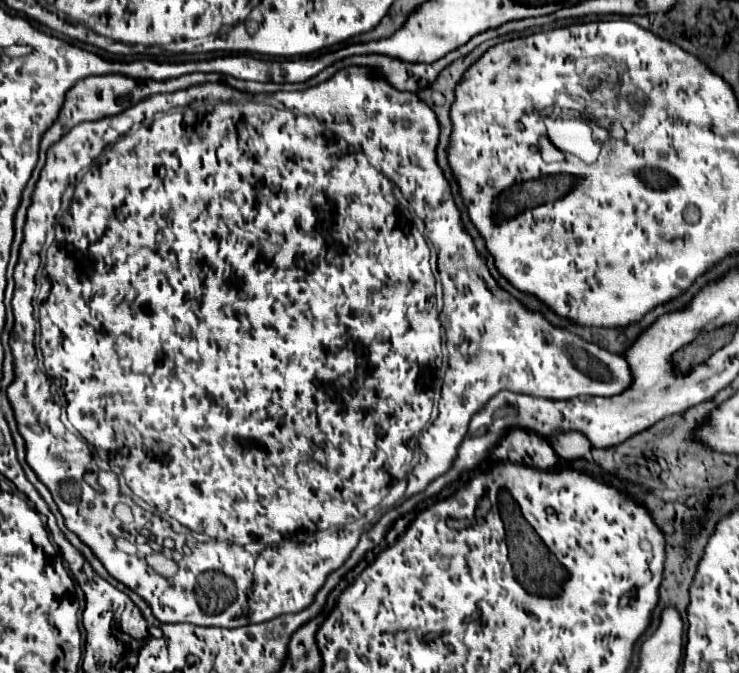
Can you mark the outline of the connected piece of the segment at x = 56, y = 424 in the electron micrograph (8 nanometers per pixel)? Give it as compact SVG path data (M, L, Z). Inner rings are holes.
M345 67L345 69L341 69L341 71L337 71L337 73L335 73L335 75L333 75L333 77L331 77L331 79L329 79L329 81L325 81L325 83L319 83L319 85L315 85L315 87L309 87L309 89L307 89L307 91L297 91L297 93L281 93L281 103L283 103L283 105L285 105L285 107L275 107L275 103L273 103L273 105L271 105L271 103L259 103L259 95L245 95L245 93L241 93L241 91L237 91L237 89L231 89L231 87L227 87L227 85L221 85L221 83L205 83L205 85L197 85L197 87L189 87L189 89L183 89L183 91L175 91L175 93L167 93L167 95L153 95L153 97L147 97L147 99L143 99L143 103L135 103L135 105L133 105L133 107L131 107L131 109L127 109L127 111L121 111L121 113L119 113L119 115L109 115L109 117L103 117L103 119L99 119L99 121L87 121L87 123L79 123L79 125L77 125L77 127L73 127L73 129L71 129L71 131L69 131L69 133L67 133L67 135L63 135L63 139L59 139L59 141L57 141L57 143L55 143L55 145L51 145L51 147L49 147L49 151L47 151L47 154L46 154L46 161L45 161L45 165L44 165L44 167L43 167L43 169L42 169L42 171L41 171L41 173L40 173L40 177L39 177L39 180L38 180L38 181L37 181L37 183L36 183L36 187L35 187L35 190L34 190L34 192L33 192L33 195L32 195L32 202L31 202L31 205L30 205L30 206L29 206L29 208L28 208L28 210L27 210L27 214L26 214L26 223L25 223L25 226L24 226L24 238L23 238L23 242L22 242L22 244L21 244L21 246L20 246L20 251L19 251L19 258L18 258L18 263L17 263L17 264L16 264L16 266L15 266L15 269L14 269L14 275L13 275L13 277L14 277L14 281L15 281L15 290L14 290L14 294L13 294L13 298L12 298L12 301L11 301L11 305L12 305L12 310L13 310L13 314L14 314L14 326L13 326L13 328L12 328L12 330L11 330L11 333L10 333L10 339L9 339L9 345L11 345L11 351L13 351L13 365L15 365L15 379L13 379L13 383L11 383L11 385L9 385L9 387L7 387L7 397L9 397L9 401L11 401L11 407L13 407L13 411L15 411L15 419L17 419L17 429L19 429L19 433L21 433L21 437L23 437L23 439L25 439L25 449L27 449L27 463L29 463L29 467L31 467L31 469L33 469L33 471L35 471L35 475L37 475L37 477L39 477L39 481L41 481L41 483L43 483L43 485L45 485L45 487L49 487L49 491L51 491L51 495L53 495L53 501L55 501L55 503L57 503L57 507L59 507L59 511L61 511L61 515L63 515L63 519L65 519L65 525L67 525L67 529L69 529L69 531L73 531L73 533L75 533L75 535L77 535L77 537L79 537L79 539L81 539L81 541L83 541L83 543L85 543L85 545L87 545L87 547L89 547L89 549L91 549L91 551L93 551L93 553L95 553L95 557L97 557L97 559L99 559L99 561L101 561L101 563L103 563L103 567L105 567L105 569L107 569L107 571L109 571L109 575L111 575L111 577L115 577L115 579L117 579L117 581L121 581L121 583L123 583L123 585L127 585L127 587L129 587L129 589L131 589L131 591L135 591L135 593L137 593L137 595L139 595L139 597L143 597L143 599L145 599L145 601L147 601L147 605L149 605L149 607L151 607L151 611L153 611L153 615L155 615L155 617L157 617L157 619L159 619L159 621L161 621L161 623L191 623L191 625L205 625L205 627L207 627L207 625L213 625L213 627L229 627L229 629L231 629L231 627L241 627L241 625L249 625L249 623L251 623L251 621L253 621L253 623L263 623L263 621L271 621L271 619L275 619L275 617L279 617L279 615L285 615L285 613L297 613L297 611L301 611L301 609L305 609L305 607L307 607L307 605L309 605L309 603L311 603L311 601L313 601L313 597L315 597L315 593L317 593L317 591L319 591L319 587L321 587L321 585L323 585L323 583L325 583L325 579L327 579L327 575L329 575L329 573L331 573L331 571L335 571L335 569L337 569L337 567L341 567L341 565L343 565L343 561L345 561L345 559L347 559L347 557L349 557L349 553L351 553L351 551L353 551L353 549L355 549L355 545L357 545L357 541L359 541L359 535L361 535L361 533L363 533L363 531L365 531L365 529L367 529L367 527L371 527L371 523L375 523L375 521L378 521L378 520L379 520L379 519L380 519L380 518L381 518L381 517L382 517L382 515L383 515L383 514L384 514L384 513L385 513L385 512L386 512L386 511L388 511L388 510L389 510L389 509L391 509L391 508L393 508L393 507L397 507L397 505L400 505L400 504L401 504L401 503L402 503L402 502L403 502L403 501L404 501L404 500L405 500L405 499L407 499L407 498L409 498L409 497L411 497L411 496L412 496L412 495L414 495L414 494L416 494L416 493L417 493L417 491L423 491L423 489L425 489L425 487L427 487L427 485L429 485L429 481L431 481L431 479L437 479L437 477L439 477L439 475L443 475L443 473L445 473L445 471L447 471L447 469L449 469L449 467L451 467L451 463L453 463L453 459L455 459L455 455L457 455L457 447L459 447L459 443L461 443L461 441L463 441L463 437L465 437L465 433L467 433L467 425L469 425L469 419L471 419L471 415L473 415L473 413L475 413L475 411L479 411L479 409L481 409L481 407L483 407L483 405L485 405L485 403L487 403L487 401L489 401L489 399L491 399L491 397L493 397L493 395L495 395L495 393L499 393L499 391L501 391L501 389L509 389L509 391L517 391L517 393L527 393L527 395L537 395L537 397L549 397L549 399L571 399L571 397L575 397L575 395L603 395L603 397L613 397L613 395L619 395L619 393L623 393L623 391L625 391L625 389L627 389L627 387L629 387L629 385L631 385L631 383L633 383L633 375L631 375L631 367L629 367L629 363L627 363L627 361L625 361L625 359L623 359L623 357L621 357L621 355L613 355L613 353L609 353L609 351L605 351L605 349L601 349L601 347L597 347L597 345L591 345L591 343L585 343L585 341L583 341L583 339L579 339L579 337L577 337L577 335L573 335L573 333L569 333L569 331L567 331L567 329L555 329L555 327L551 327L551 325L549 325L549 323L547 323L547 321L545 321L545 317L543 317L543 315L539 315L539 313L531 313L531 311L527 311L527 309L525 309L525 307L523 307L523 305L521 305L521 303L519 303L519 301L515 301L515 299L513 299L513 297L511 297L511 295L509 295L509 293L505 293L505 291L503 291L503 289L501 289L501 287L499 287L499 285L497 285L497 283L495 283L495 279L493 279L493 277L491 277L491 275L489 275L489 269L487 269L487 265L485 265L485 259L483 259L483 257L479 257L479 255L477 255L477 249L475 249L475 245L473 245L473 239L471 239L471 237L469 237L469 235L467 235L467 233L465 233L465 229L463 229L463 225L461 225L461 213L459 213L459 209L457 209L457 205L455 205L455 201L453 201L453 197L451 197L451 189L449 189L449 183L447 183L447 181L445 181L445 177L443 177L443 173L441 173L441 169L439 169L439 165L437 165L437 163L435 163L435 145L437 145L437 141L439 141L439 123L437 123L437 117L435 117L435 113L433 113L433 111L431 111L431 109L429 109L429 107L427 107L427 105L425 105L425 103L423 103L423 101L421 101L421 99L419 99L419 97L417 97L417 95L415 95L415 93L407 93L407 91L397 91L397 89L393 89L393 87L391 87L391 85L389 85L389 83L383 83L383 79L373 79L373 77L371 77L371 73L369 73L369 69L365 69L365 67ZM347 131L351 131L351 135L353 135L353 143L351 143L351 145L353 145L353 147L351 147L351 145L349 145L349 143L347 143ZM83 169L85 169L85 175L83 175L83 179L81 179L81 181L79 181L79 183L77 183L77 185L75 185L75 193L73 193L73 201L71 201L71 203L69 203L69 207L67 207L67 211L65 211L65 215L59 215L59 217L56 217L56 215L57 215L57 214L58 214L58 213L59 213L59 209L60 209L60 207L61 207L61 202L62 202L62 196L63 196L63 193L64 193L64 191L65 191L65 190L66 190L66 188L67 188L67 185L71 185L71 183L75 183L75 179L77 179L77 173L79 173L79 171L83 171ZM393 183L395 183L395 185L397 185L397 187L399 187L399 189L401 189L401 191L403 191L403 195L407 195L407 201L409 201L409 203L411 203L411 207L413 207L413 209L414 209L414 218L420 218L420 219L421 219L421 220L422 220L422 221L423 221L423 222L424 222L424 224L425 224L425 235L427 235L427 239L428 239L428 240L429 240L429 241L430 241L430 242L431 242L431 243L432 243L432 246L433 246L433 247L435 247L435 251L437 251L437 271L439 271L439 281L441 281L441 285L443 285L443 301L445 301L445 305L443 305L443 311L441 311L441 315L439 315L439 313L437 313L437 309L435 309L435 277L433 277L433 273L431 273L431 267L429 267L429 245L427 245L427 241L425 241L425 237L423 237L423 235L421 235L421 233L419 233L419 231L417 231L417 227L415 227L415 225L413 225L413 221L411 221L411 213L409 213L409 211L407 211L407 209L405 209L405 207L399 207L399 201L397 201L397 199L395 199L395 195L393 195ZM51 229L55 229L55 241L53 241L53 243L51 243L51 247L49 247L49 249L47 249L47 253L45 253L45 267L43 267L43 269L41 269L41 289L39 289L39 295L37 295L37 305L39 305L39 325L41 325L41 341L39 341L39 346L40 346L40 349L41 349L41 353L43 353L43 365L45 365L45 371L47 371L47 375L45 375L45 373L43 373L43 371L41 371L41 369L39 369L39 365L37 365L37 355L36 355L36 349L35 349L35 334L36 334L36 332L37 332L37 327L36 327L36 326L37 326L37 323L38 323L38 322L37 322L37 320L36 320L36 318L35 318L35 316L34 316L34 314L33 314L33 307L32 307L32 300L33 300L33 298L34 298L34 296L35 296L35 291L36 291L36 286L37 286L37 285L36 285L36 275L37 275L37 270L39 270L39 268L40 268L40 266L41 266L41 264L40 264L40 263L39 263L39 262L41 262L41 258L40 258L40 256L39 256L39 255L38 255L38 254L40 254L40 252L41 252L41 251L42 251L42 246L43 246L43 245L44 245L44 243L45 243L45 240L46 240L46 237L47 237L47 233L48 233L48 230L51 230ZM439 317L441 317L441 323L443 323L443 329L445 329L445 345L447 345L447 351L449 351L449 361L448 361L448 368L447 368L447 373L445 373L445 381L443 381L443 389L441 389L441 397L440 397L440 400L439 400L439 405L438 405L438 416L437 416L437 418L436 418L436 419L435 419L435 421L433 421L433 423L431 423L431 425L429 425L429 427L427 427L427 431L426 431L426 433L424 433L424 434L422 434L422 437L419 437L419 433L421 433L421 429L423 429L423 427L425 427L425 423L427 423L427 421L429 421L429 417L431 417L431 409L433 409L433 397L435 397L435 391L437 391L437 389L439 389L439 383L441 383L441 379L439 379L439 359L441 359L441 323L439 323ZM119 347L121 347L121 349L123 349L123 351L125 351L125 353L127 353L127 355L131 355L131 361L127 361L127 367L115 367L115 351L119 351ZM47 377L49 377L49 379L51 379L51 381L53 381L53 383L55 383L55 387L57 387L57 391L59 391L59 393L61 393L61 395L63 395L63 399L65 399L65 409L67 409L67 417L69 417L69 423L71 423L71 425L73 425L73 427L75 427L75 429L77 429L77 433L79 433L79 435L81 435L81 437L83 437L83 439L81 439L81 437L79 437L79 435L75 435L75 433L71 433L71 431L69 431L69 429L67 429L67 427L65 427L65 425L63 425L63 423L61 423L61 419L59 419L59 415L61 415L61 407L59 407L59 405L57 405L57 403L55 403L55 399L53 399L53 395L51 395L51 391L49 391L49 387L51 387L51 385L49 385L49 379L47 379ZM129 437L131 437L131 439L135 439L135 449L133 449L133 451L131 451L131 449L129 449ZM85 439L87 439L87 441L89 441L89 443L91 443L91 445L93 445L93 447L95 447L95 449L97 449L97 453L99 453L99 455L105 455L105 457L107 457L107 461L109 461L109 465L111 465L111 471L109 471L109 469L107 469L107 471L105 471L105 469L99 469L99 467L97 467L97 463L95 463L95 455L93 455L93 451L95 451L95 449L93 449L93 447L91 447L91 445L89 445L89 443L87 443L87 441L85 441ZM415 445L417 445L417 446L418 446L418 449L419 449L419 463L417 463L417 467L415 467L415 471L411 471L411 477L409 477L409 479L411 479L411 487L407 487L407 477L405 477L405 475L407 475L407 471L409 471L409 465L411 465L411 457L413 457L413 453L415 453ZM87 475L95 475L95 479L93 479L93 481L89 481L89 479L87 479ZM117 475L121 475L121 477L125 477L125 483L126 483L126 484L127 484L127 485L128 485L128 486L129 486L129 487L120 487L120 490L121 490L121 491L119 491L119 483L117 483ZM121 493L125 493L125 494L126 494L126 496L129 496L129 497L130 497L130 498L132 498L132 500L133 500L133 501L134 501L134 502L135 502L135 503L136 503L136 504L137 504L137 505L138 505L138 506L140 506L140 507L141 507L141 508L143 508L143 509L144 509L144 510L146 510L146 511L149 511L149 512L151 512L151 513L153 513L153 518L154 518L154 520L153 520L153 522L152 522L152 523L150 523L150 524L149 524L149 526L148 526L148 527L146 527L146 528L147 528L147 529L146 529L146 530L147 530L147 531L146 531L146 533L145 533L145 534L144 534L144 536L145 536L145 537L146 537L146 538L149 538L149 536L150 536L150 535L151 535L151 534L153 534L153 535L155 535L155 538L156 538L156 539L155 539L155 541L156 541L156 543L158 543L158 544L159 544L159 545L162 545L162 541L163 541L163 540L164 540L164 539L165 539L165 538L167 538L167 537L163 537L163 536L162 536L162 522L163 522L163 523L164 523L164 522L167 522L167 525L170 525L170 527L171 527L171 528L170 528L170 531L171 531L171 529L172 529L172 537L171 537L171 538L172 538L172 539L173 539L173 540L174 540L174 541L175 541L175 544L177 544L177 546L176 546L176 549L177 549L177 550L178 550L178 549L179 549L179 550L180 550L180 551L181 551L181 552L182 552L182 554L183 554L183 553L184 553L184 555L183 555L183 559L181 559L181 561L179 561L179 562L178 562L178 563L179 563L179 571L177 571L177 575L175 575L175 577L171 577L171 579L165 579L165 577L161 577L161 575L159 575L159 573L157 573L157 571L153 571L153 569L151 569L151 567L149 567L149 565L147 565L147 563L145 563L145 559L143 559L143 557L139 557L139 555L127 555L127 553L125 553L125 551L121 551L121 549L117 549L117 547L115 547L115 543L113 543L113 535L117 535L117 533L119 533L119 529L121 529L121 521L119 521L119 519L117 519L117 517L115 517L115 515L113 515L113 505L115 505L115 503L121 503L121 501L125 501L125 499L127 499L127 497L125 497L125 495L121 495ZM184 547L185 547L185 548L189 548L189 549L190 549L190 553L185 553L185 552L184 552Z

